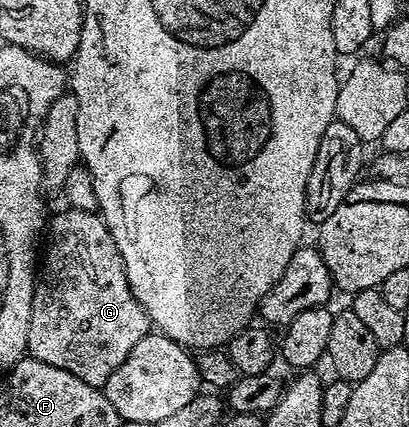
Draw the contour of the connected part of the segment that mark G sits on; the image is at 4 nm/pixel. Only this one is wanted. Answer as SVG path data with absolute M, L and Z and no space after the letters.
M72 207L62 210L50 216L45 231L45 250L29 317L27 355L66 369L73 377L101 389L113 369L129 357L133 345L149 333L149 320L129 289L121 249L117 249L103 216Z

